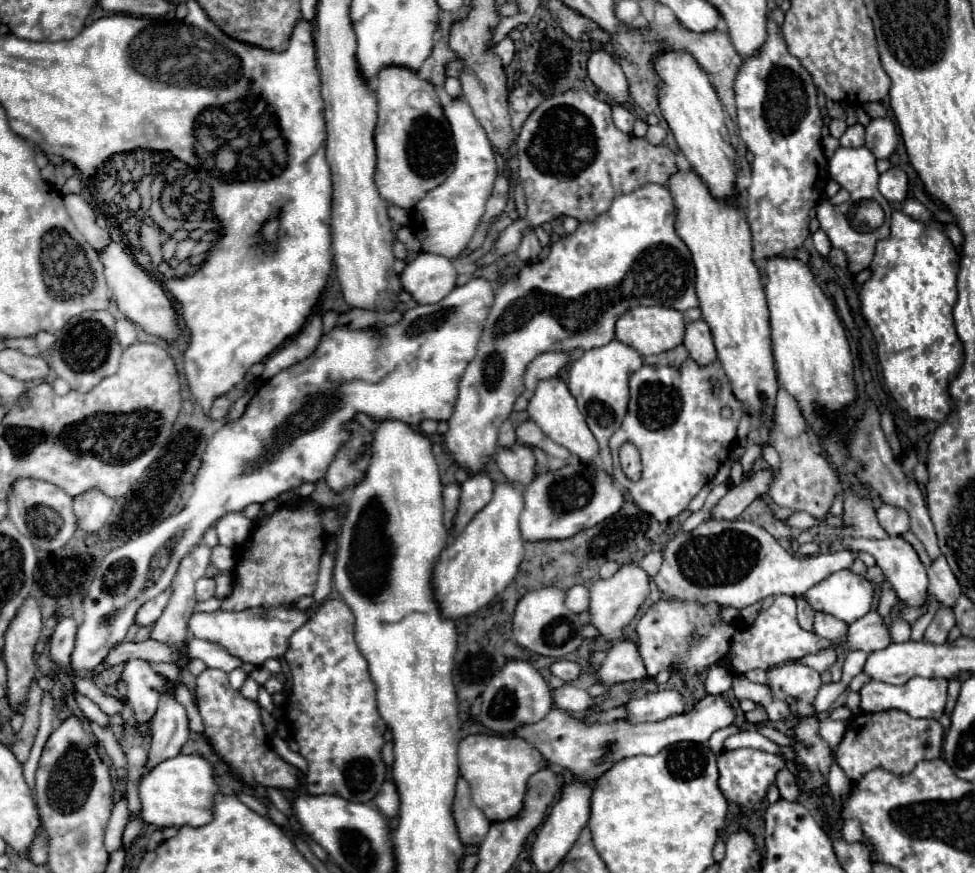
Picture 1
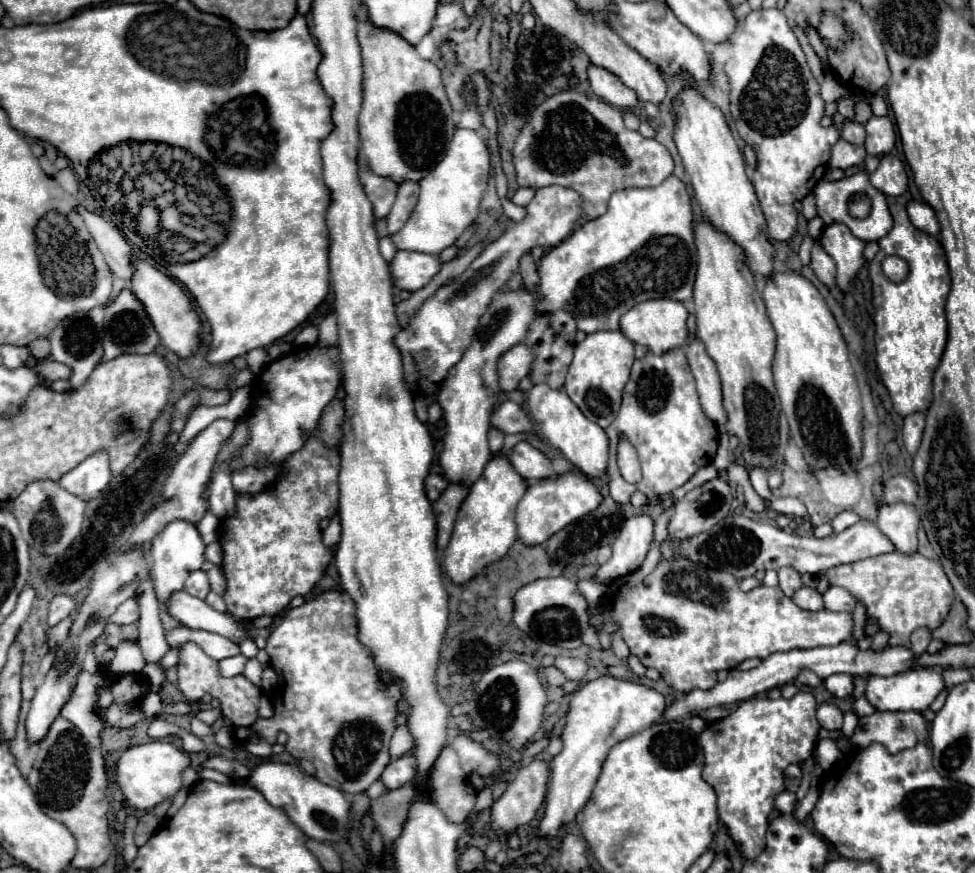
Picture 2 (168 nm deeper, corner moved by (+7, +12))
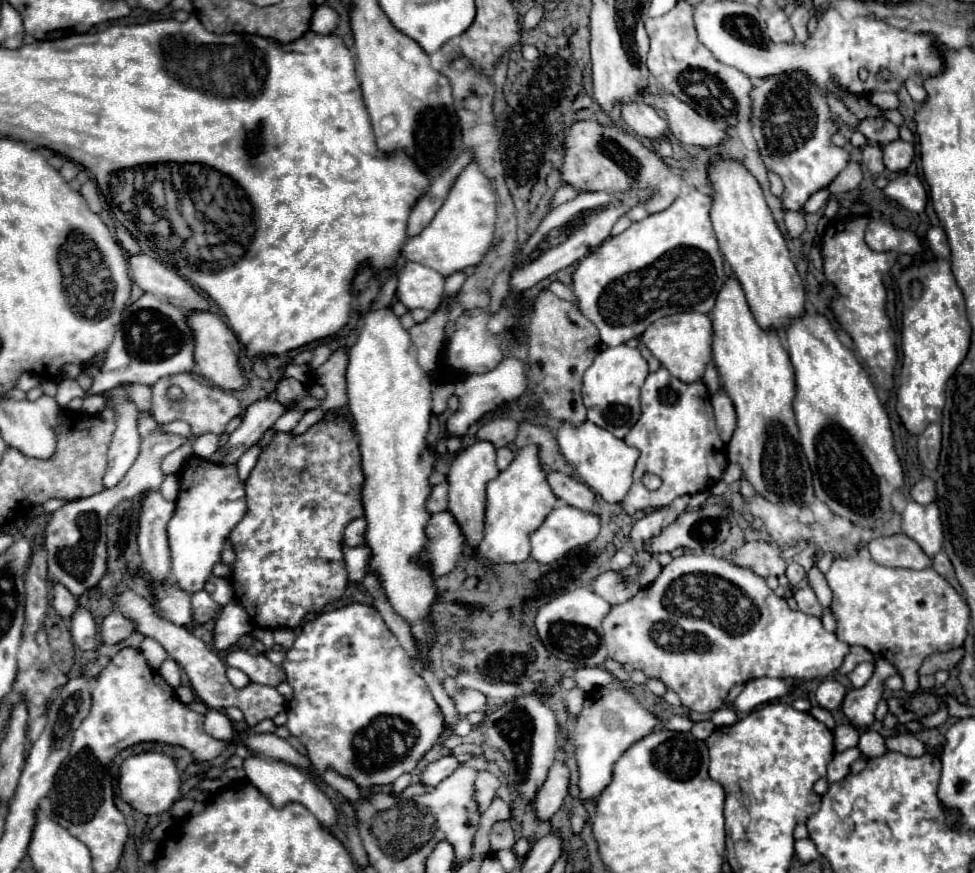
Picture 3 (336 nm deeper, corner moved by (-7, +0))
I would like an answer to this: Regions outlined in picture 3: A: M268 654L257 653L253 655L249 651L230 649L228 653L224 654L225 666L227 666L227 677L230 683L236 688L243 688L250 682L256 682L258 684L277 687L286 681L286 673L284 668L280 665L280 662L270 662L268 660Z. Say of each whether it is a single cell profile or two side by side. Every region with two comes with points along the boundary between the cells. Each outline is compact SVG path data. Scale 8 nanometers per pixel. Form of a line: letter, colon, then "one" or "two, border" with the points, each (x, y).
A: two, border (227, 667), (237, 667), (251, 681)

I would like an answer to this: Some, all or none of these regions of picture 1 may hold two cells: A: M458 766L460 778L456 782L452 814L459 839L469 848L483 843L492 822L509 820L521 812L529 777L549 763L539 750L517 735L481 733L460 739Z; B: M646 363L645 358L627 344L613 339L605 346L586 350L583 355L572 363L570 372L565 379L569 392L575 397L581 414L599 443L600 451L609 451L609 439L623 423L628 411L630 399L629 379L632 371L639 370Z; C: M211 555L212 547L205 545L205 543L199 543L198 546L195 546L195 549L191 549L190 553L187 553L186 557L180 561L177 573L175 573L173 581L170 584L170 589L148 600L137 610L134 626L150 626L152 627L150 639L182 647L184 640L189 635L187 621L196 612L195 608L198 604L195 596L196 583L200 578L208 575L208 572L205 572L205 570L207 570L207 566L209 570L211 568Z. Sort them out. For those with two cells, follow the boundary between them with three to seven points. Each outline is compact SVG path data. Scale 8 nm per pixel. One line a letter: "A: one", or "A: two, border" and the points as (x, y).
A: two, border (460, 777), (467, 782), (471, 800), (491, 823)
B: one
C: two, border (170, 589), (168, 600), (152, 627)

